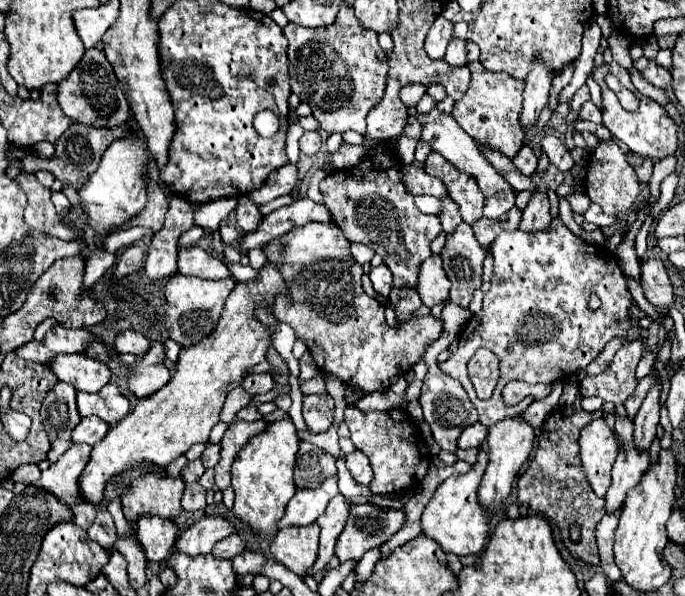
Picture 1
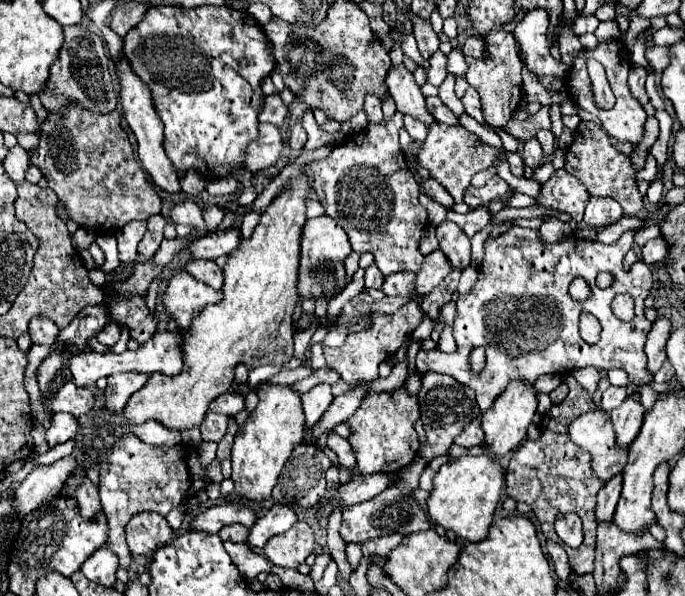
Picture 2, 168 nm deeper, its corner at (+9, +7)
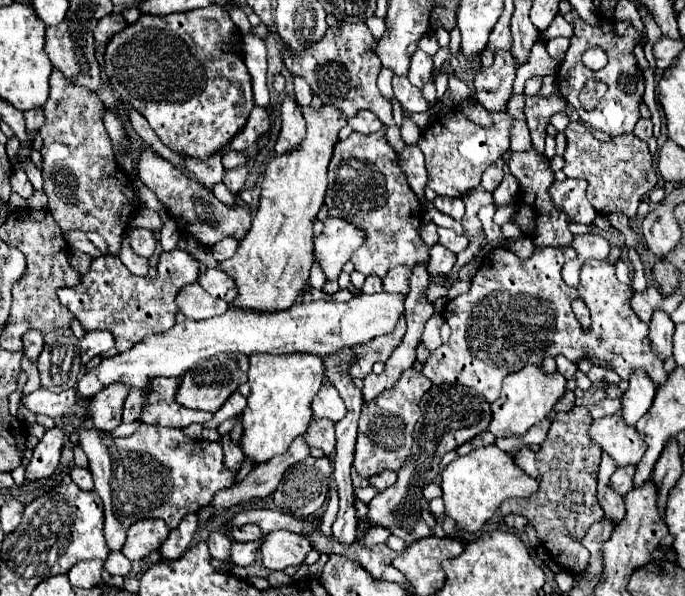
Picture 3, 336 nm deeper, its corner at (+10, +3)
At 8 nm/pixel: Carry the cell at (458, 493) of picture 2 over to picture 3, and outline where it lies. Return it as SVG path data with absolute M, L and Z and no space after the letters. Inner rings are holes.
M484 446L466 456L458 456L442 472L442 498L446 514L456 522L458 530L468 534L476 534L506 498L530 496L534 490L538 490L538 482L520 470L510 454L496 446Z

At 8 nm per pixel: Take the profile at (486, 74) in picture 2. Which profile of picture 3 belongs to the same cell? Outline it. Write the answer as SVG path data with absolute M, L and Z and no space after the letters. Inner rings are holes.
M496 50L494 64L474 74L476 100L488 112L506 112L508 100L512 96L514 76L516 76L516 66L512 54L508 50Z

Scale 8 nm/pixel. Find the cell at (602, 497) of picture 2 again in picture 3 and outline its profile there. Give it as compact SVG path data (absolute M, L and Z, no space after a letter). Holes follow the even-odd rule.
M634 466L618 468L610 478L610 488L616 490L618 494L626 496L632 490L632 476L634 476Z

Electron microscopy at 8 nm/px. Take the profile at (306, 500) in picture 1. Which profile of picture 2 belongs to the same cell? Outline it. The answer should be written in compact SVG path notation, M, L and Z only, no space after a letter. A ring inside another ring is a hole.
M275 504L265 516L261 516L251 526L247 546L253 548L253 550L257 550L257 548L261 550L267 544L269 538L287 532L295 522L297 522L297 516L295 516L293 508L283 506L283 504Z

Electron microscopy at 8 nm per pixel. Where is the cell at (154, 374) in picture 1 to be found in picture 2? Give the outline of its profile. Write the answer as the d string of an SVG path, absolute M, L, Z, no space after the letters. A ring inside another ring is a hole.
M115 374L107 378L105 388L105 408L111 414L121 414L125 408L125 402L131 394L135 394L139 388L143 388L147 378L143 374Z

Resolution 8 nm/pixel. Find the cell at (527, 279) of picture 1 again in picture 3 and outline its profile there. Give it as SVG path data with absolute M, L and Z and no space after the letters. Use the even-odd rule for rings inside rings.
M494 248L486 254L482 260L476 276L472 278L472 286L466 294L460 294L458 298L450 300L444 308L444 318L452 328L448 344L436 348L430 354L430 370L422 368L422 374L432 380L434 384L464 384L474 388L478 394L486 398L486 402L496 402L500 396L502 380L522 370L524 366L542 366L544 358L558 354L566 356L570 362L580 362L582 358L588 360L602 360L606 362L622 380L630 380L630 374L634 370L646 370L650 374L656 388L660 388L666 382L666 372L662 360L650 350L648 344L648 324L644 324L636 312L630 306L634 288L630 284L622 284L616 278L616 262L608 260L586 260L580 268L580 284L576 288L568 288L562 280L562 266L564 262L574 256L572 248L536 248L530 258L522 260L508 248ZM574 298L582 298L586 306L590 306L592 326L588 332L584 332L570 308Z

